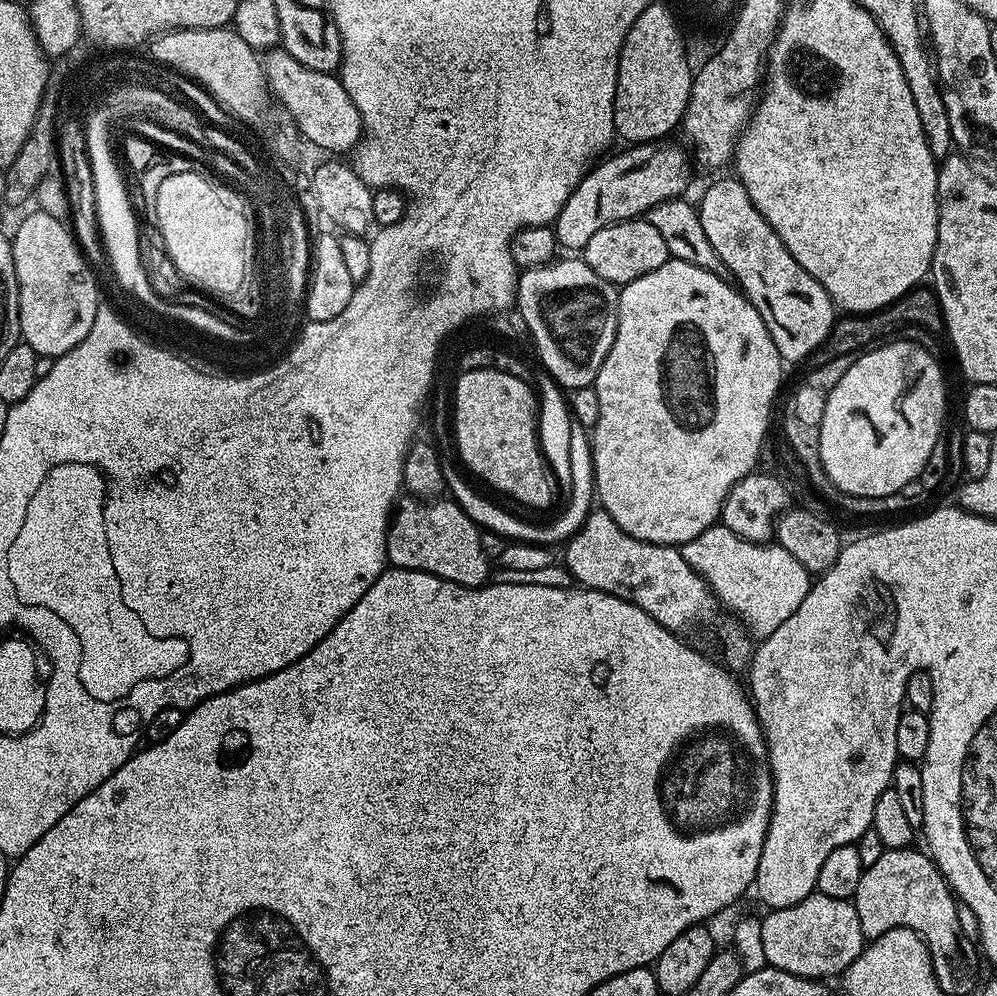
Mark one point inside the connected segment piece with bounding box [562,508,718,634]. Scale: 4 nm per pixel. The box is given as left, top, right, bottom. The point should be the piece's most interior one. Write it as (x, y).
(654, 577)

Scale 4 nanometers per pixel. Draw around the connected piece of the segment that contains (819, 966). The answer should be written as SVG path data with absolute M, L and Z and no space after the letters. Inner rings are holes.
M813 894L802 902L785 908L774 908L767 913L768 917L760 920L762 926L762 947L766 950L768 964L781 968L795 976L809 978L839 977L858 958L858 954L866 947L866 937L862 934L862 926L858 922L856 905L852 900L839 900L829 896Z

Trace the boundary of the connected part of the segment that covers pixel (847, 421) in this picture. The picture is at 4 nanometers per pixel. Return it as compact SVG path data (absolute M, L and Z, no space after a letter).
M912 340L882 344L857 355L836 385L828 388L820 458L828 484L844 496L882 498L903 493L907 484L919 481L934 442L942 438L944 376L939 362Z

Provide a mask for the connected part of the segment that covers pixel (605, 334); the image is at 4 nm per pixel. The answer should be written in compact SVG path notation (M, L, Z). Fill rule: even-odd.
M557 258L550 264L526 268L519 273L515 307L526 320L531 343L536 343L536 352L540 355L545 370L548 371L545 373L555 380L561 389L571 390L595 385L598 370L602 370L602 362L606 354L610 354L610 346L616 337L619 301L620 293L617 285L606 282L606 278L594 274L594 270L590 270L590 266L582 258L576 260Z

